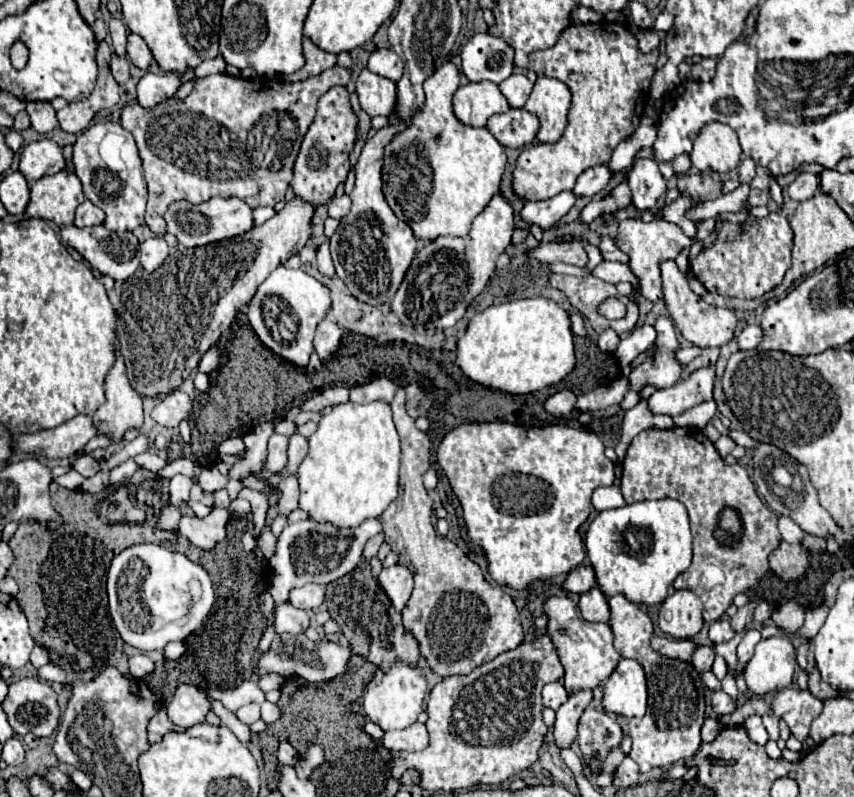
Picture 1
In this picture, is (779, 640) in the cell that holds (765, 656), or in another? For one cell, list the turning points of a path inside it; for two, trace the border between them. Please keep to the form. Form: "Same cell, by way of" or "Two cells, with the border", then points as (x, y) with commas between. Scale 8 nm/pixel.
Same cell, by way of (769, 647)

